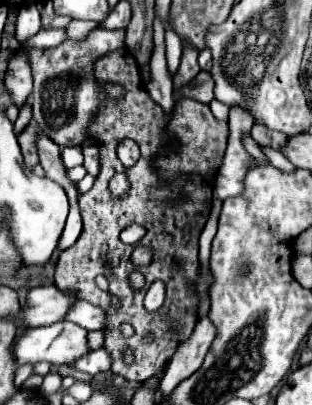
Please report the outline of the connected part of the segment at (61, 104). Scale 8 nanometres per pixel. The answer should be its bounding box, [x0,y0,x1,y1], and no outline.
[31,30,125,146]

